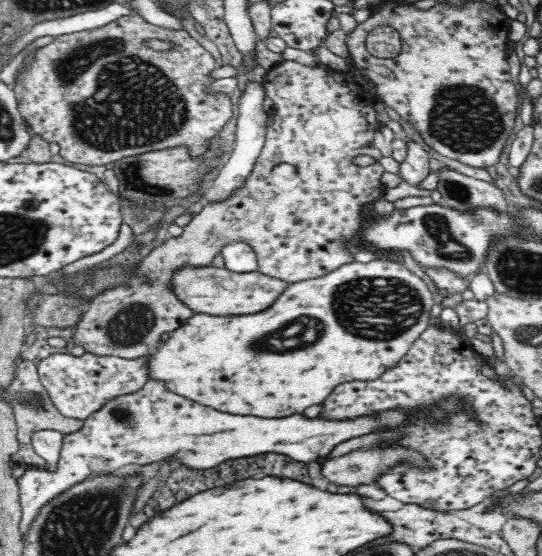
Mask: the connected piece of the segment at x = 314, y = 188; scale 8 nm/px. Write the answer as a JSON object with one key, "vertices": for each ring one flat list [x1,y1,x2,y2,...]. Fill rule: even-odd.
{"vertices":[[291,60,282,61,269,68,260,83,266,96,273,101,271,114,274,117,273,122,266,128,264,147,251,174,228,197,207,203,201,212,184,226,180,236,166,236,165,242,143,258,137,274,127,284,103,291,90,300,72,337,75,344,85,347,85,352,133,360,146,356,153,348,157,348,161,342,161,334,173,332,196,314,175,295,172,288,174,273,182,269,211,267,215,255,229,242,249,244,258,259,258,272,287,283,320,278,343,264,354,262,351,260,351,253,345,252,343,246,356,235,361,226,361,208,365,204,373,204,385,189,381,184,384,167,378,161,382,155,379,149,372,145,375,131,383,124,369,122,363,112,367,100,372,103,375,101,374,94,358,84,347,72,335,71,322,64,310,67],[359,154,372,156,376,161,359,167,353,163,353,158],[279,164,293,164,297,167,295,182,277,182,277,178,273,176,273,168]]}

